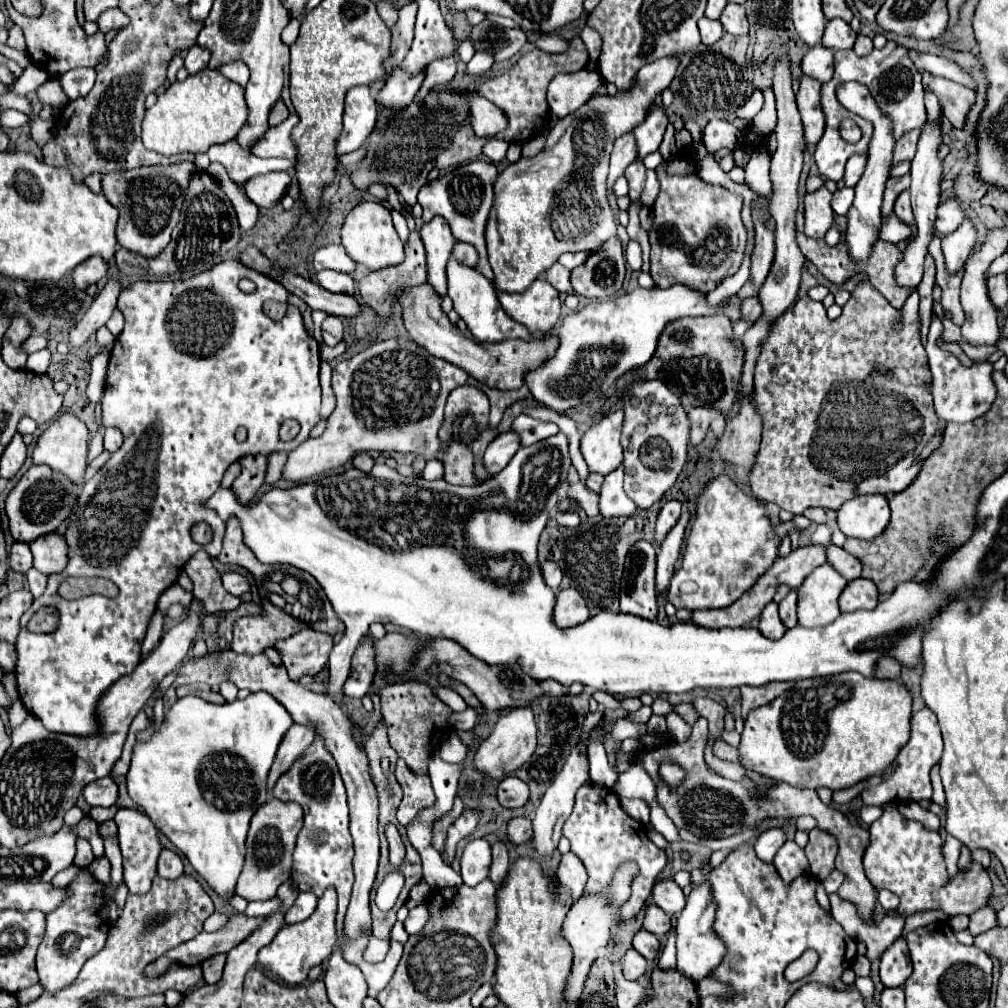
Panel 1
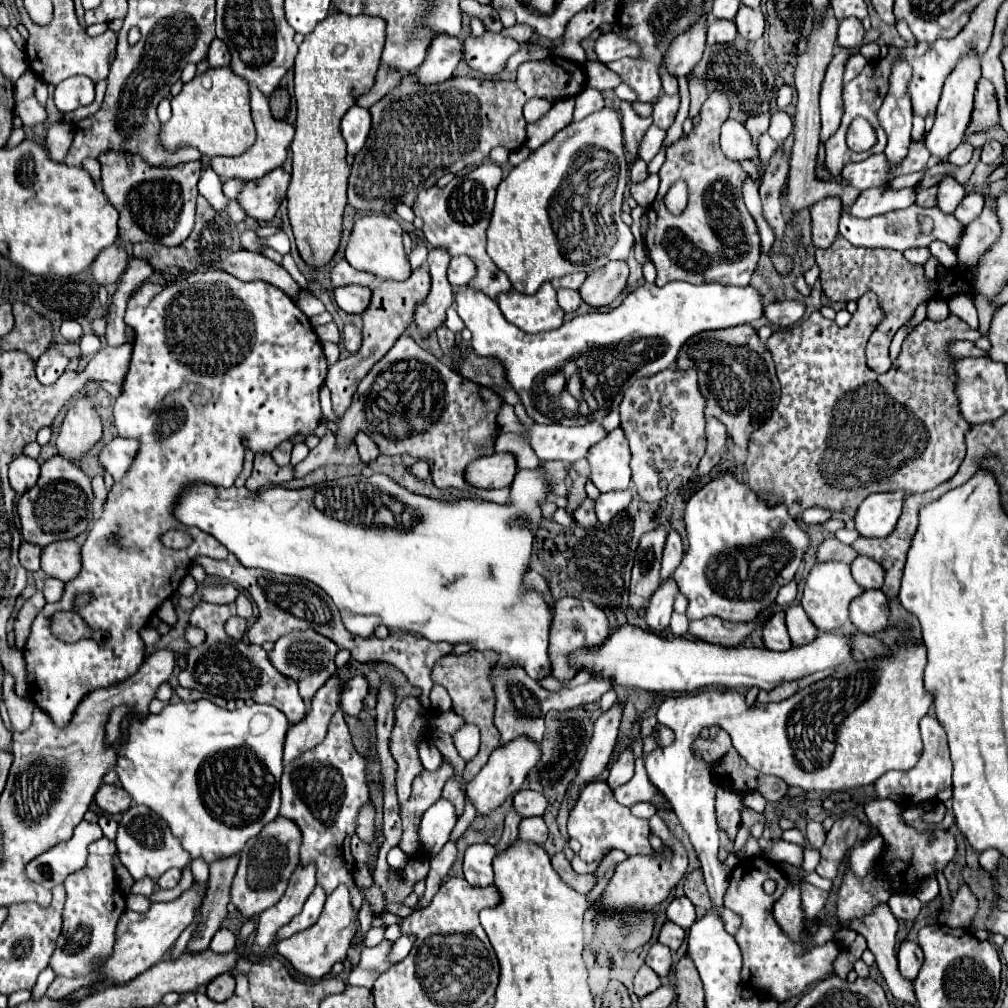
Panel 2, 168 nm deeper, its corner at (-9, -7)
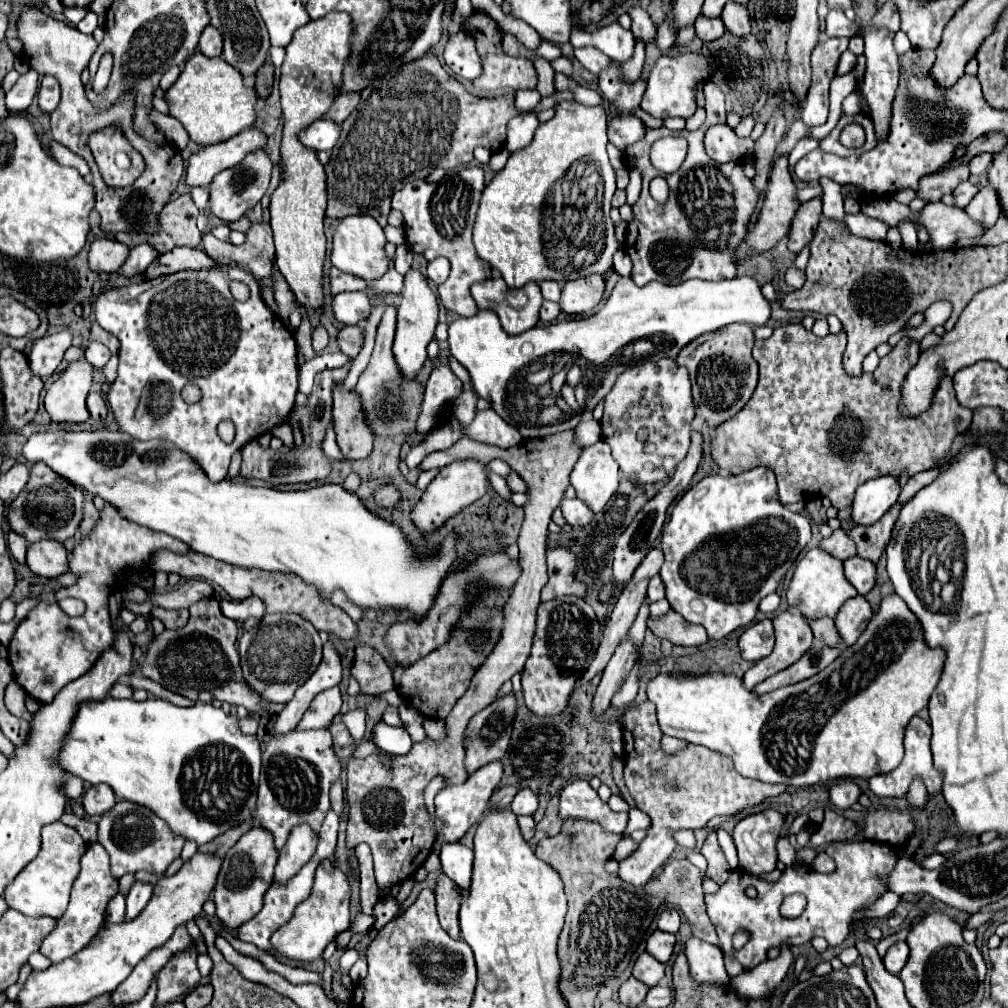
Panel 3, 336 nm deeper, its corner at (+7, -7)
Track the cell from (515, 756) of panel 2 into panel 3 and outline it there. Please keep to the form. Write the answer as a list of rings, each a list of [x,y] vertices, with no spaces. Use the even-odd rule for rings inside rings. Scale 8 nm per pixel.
[[[494,761],[494,763],[488,763],[484,765],[482,769],[478,769],[476,773],[472,773],[466,783],[462,785],[448,785],[444,787],[438,795],[436,795],[436,801],[434,801],[434,807],[436,807],[436,817],[440,817],[444,829],[440,829],[438,833],[438,839],[442,845],[446,843],[456,843],[460,841],[466,831],[478,823],[488,807],[488,801],[490,801],[490,795],[494,793],[494,789],[498,787],[500,783],[500,777],[502,777],[502,763],[500,761]]]

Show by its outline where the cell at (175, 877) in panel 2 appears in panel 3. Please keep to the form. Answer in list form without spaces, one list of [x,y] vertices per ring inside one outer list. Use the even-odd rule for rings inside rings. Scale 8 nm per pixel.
[[[136,881],[130,889],[130,893],[126,895],[126,917],[124,917],[124,921],[136,919],[142,913],[142,909],[146,907],[146,903],[150,901],[150,897],[152,897],[152,885]]]

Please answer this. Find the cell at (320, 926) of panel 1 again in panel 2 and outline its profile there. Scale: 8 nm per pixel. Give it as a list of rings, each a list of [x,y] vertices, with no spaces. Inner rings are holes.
[[[338,885],[338,889],[328,895],[320,919],[312,927],[300,931],[288,939],[278,941],[276,951],[292,963],[292,967],[296,969],[298,975],[308,977],[308,979],[322,979],[324,975],[330,973],[334,963],[346,959],[346,951],[348,951],[352,935],[356,931],[356,917],[352,913],[354,911],[350,907],[350,895],[348,895],[346,885]]]

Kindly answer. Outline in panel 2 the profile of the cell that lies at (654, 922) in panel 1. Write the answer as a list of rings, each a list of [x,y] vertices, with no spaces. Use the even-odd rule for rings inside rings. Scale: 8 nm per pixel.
[[[666,921],[664,925],[662,925],[662,929],[660,929],[660,935],[658,935],[658,941],[662,943],[662,945],[666,945],[666,947],[670,947],[672,951],[676,951],[680,945],[682,945],[682,941],[684,941],[684,929],[682,927],[678,927],[676,923],[672,923],[672,921]]]

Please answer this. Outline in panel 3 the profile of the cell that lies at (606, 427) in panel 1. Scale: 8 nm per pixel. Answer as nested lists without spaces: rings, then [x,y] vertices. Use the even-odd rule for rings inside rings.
[[[598,441],[582,451],[570,475],[570,483],[576,489],[576,497],[594,513],[604,509],[618,489],[618,463],[604,441]]]

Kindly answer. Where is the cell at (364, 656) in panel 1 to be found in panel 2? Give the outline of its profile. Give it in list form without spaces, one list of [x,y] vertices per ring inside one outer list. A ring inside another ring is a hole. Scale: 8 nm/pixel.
[[[362,675],[354,677],[352,681],[346,681],[342,689],[342,703],[340,703],[342,711],[346,715],[358,715],[362,711],[362,701],[366,695],[368,695],[368,681]]]

